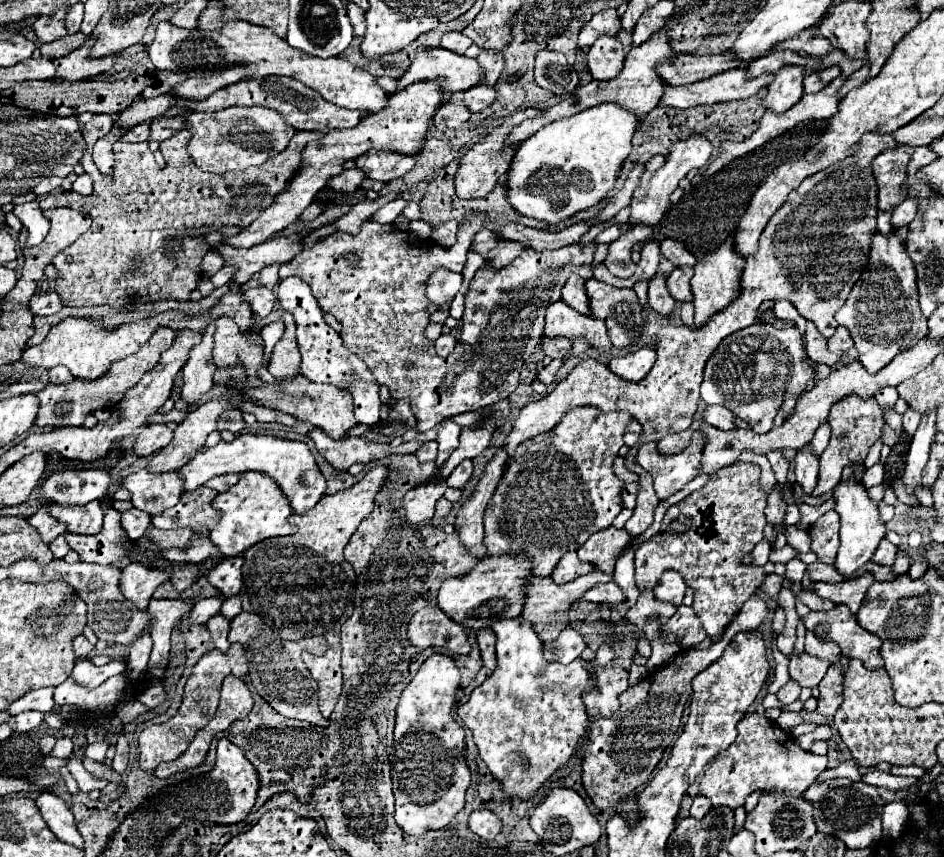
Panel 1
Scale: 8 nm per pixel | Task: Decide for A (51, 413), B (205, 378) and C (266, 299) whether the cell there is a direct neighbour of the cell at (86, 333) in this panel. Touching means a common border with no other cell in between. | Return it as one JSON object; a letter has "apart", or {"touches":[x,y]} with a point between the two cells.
{"A":{"touches":[126,356]},"B":{"touches":[207,327]},"C":{"touches":[247,304]}}

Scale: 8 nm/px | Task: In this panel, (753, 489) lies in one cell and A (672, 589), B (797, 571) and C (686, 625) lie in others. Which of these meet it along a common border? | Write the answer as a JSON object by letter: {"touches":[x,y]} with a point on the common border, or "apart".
{"A":{"touches":[674,571]},"B":"apart","C":{"touches":[700,621]}}

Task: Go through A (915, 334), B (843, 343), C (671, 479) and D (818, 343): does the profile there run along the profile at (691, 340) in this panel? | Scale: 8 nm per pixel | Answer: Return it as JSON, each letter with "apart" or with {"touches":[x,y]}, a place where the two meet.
{"A":{"touches":[862,272]},"B":{"touches":[833,333]},"C":{"touches":[655,489]},"D":{"touches":[817,328]}}

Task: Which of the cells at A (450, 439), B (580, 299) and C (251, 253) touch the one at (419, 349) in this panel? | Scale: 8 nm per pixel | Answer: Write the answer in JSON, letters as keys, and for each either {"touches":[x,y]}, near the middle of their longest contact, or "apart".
{"A":{"touches":[441,421]},"B":{"touches":[565,283]},"C":{"touches":[293,258]}}

